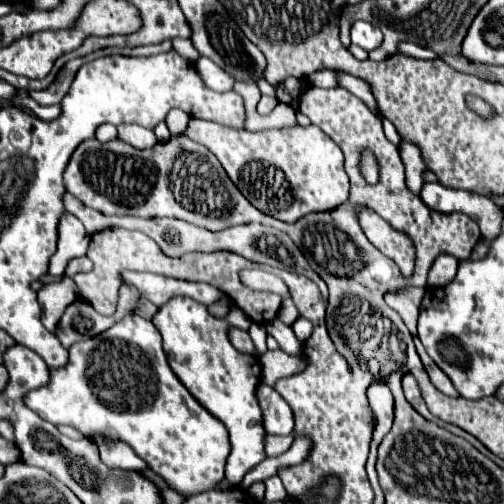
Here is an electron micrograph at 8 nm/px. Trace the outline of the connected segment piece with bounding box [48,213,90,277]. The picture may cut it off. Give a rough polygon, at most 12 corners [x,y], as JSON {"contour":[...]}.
{"contour":[[70,213],[58,225],[58,251],[48,275],[60,277],[70,259],[88,251],[90,235]]}

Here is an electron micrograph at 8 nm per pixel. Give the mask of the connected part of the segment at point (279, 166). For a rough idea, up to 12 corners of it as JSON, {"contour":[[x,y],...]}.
{"contour":[[190,119],[240,193],[294,223],[348,199],[316,125],[252,133]]}

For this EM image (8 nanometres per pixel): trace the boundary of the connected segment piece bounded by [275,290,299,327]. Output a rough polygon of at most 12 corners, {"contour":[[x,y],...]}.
{"contour":[[289,293],[282,295],[281,308],[275,319],[292,327],[299,313]]}

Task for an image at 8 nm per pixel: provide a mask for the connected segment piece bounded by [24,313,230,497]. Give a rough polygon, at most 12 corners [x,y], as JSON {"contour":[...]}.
{"contour":[[136,313],[72,345],[24,405],[126,441],[186,497],[224,479],[226,427]]}

